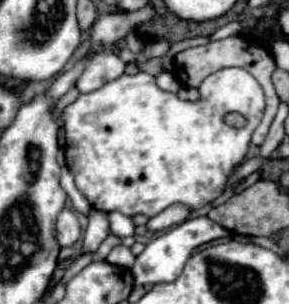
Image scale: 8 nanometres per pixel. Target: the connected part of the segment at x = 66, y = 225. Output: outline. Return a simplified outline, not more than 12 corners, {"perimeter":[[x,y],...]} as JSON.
{"perimeter":[[71,210],[57,218],[57,240],[73,246],[81,236],[79,220]]}

